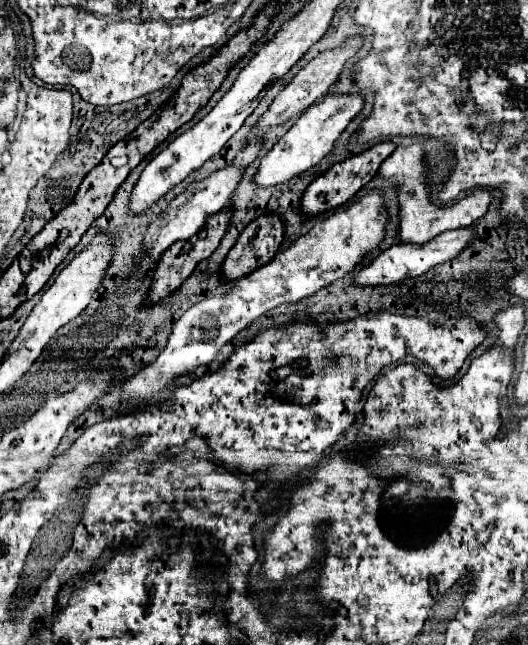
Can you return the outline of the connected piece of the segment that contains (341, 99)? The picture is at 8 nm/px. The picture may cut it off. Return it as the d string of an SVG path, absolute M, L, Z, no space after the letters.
M327 94L321 102L315 102L291 126L291 130L273 146L273 150L261 160L261 166L255 176L255 184L277 186L319 164L319 160L331 152L333 144L345 132L349 122L363 110L363 106L365 106L365 100L359 94Z

